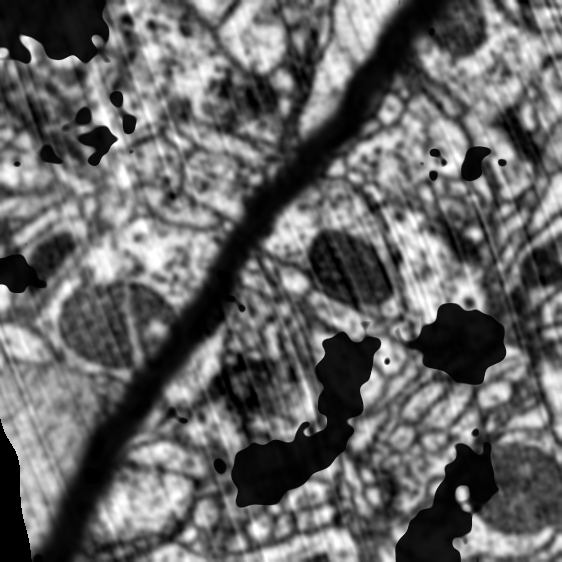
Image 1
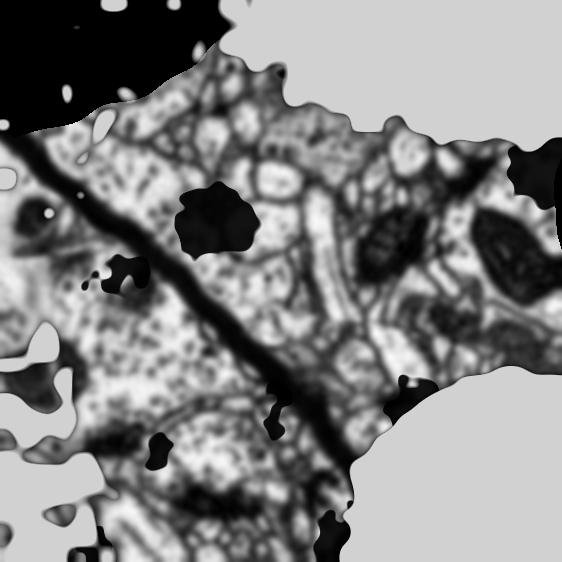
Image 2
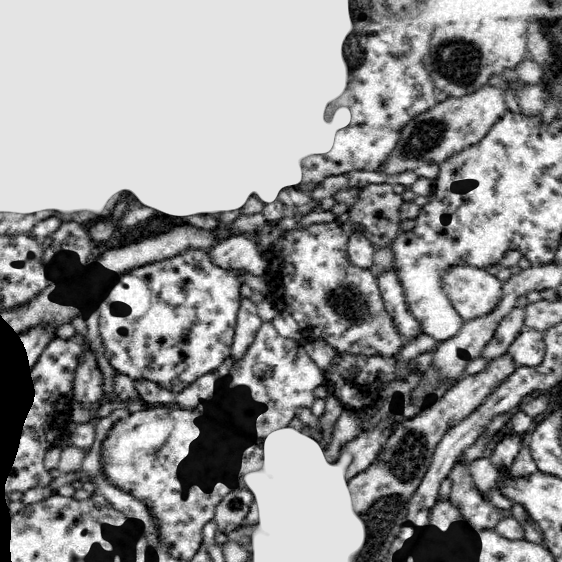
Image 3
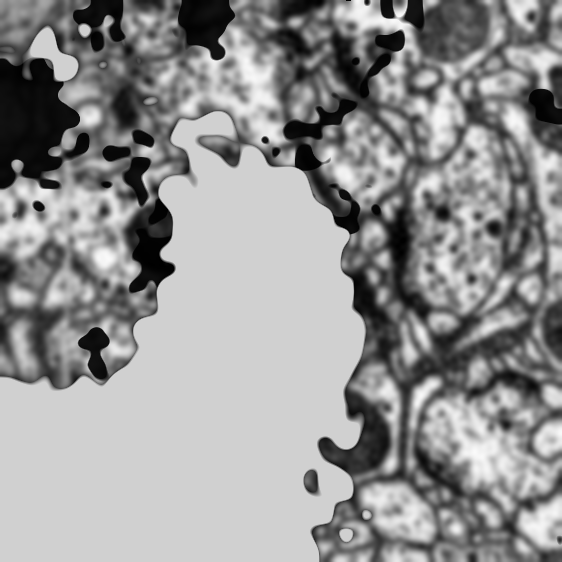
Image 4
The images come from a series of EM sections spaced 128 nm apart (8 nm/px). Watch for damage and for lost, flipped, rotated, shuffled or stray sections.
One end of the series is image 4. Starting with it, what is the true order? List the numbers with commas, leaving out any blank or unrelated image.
4, 2, 3, 1

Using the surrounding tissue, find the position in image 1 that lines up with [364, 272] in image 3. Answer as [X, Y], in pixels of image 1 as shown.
[323, 281]

